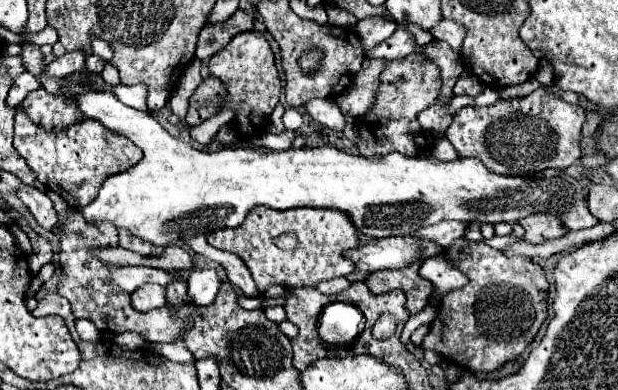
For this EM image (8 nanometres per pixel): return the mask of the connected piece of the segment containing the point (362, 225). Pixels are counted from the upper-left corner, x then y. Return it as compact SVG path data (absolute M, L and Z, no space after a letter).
M24 43L22 61L26 69L42 81L42 87L50 93L62 93L62 87L68 87L68 93L74 95L78 109L90 117L100 121L110 131L118 131L120 135L128 137L136 147L142 149L144 157L132 169L122 171L114 177L108 177L98 193L98 197L82 209L82 215L88 223L112 223L116 229L124 229L130 235L144 239L152 245L182 245L184 237L206 235L216 229L238 227L248 217L254 207L272 207L272 209L296 209L296 207L332 207L348 213L356 225L356 229L368 237L390 237L390 235L410 235L420 227L434 225L446 219L456 221L478 221L478 223L518 223L522 217L532 213L556 213L562 217L562 223L568 229L586 229L594 227L600 221L588 211L588 205L582 197L580 183L566 175L560 169L546 169L542 173L530 177L506 177L490 173L482 161L470 159L456 159L450 163L438 161L434 157L420 159L420 157L404 157L400 153L390 153L384 157L360 157L348 155L334 147L318 147L318 149L286 149L286 151L270 151L260 153L256 149L244 147L224 147L220 151L204 151L196 149L190 143L170 135L150 113L138 111L134 107L124 105L114 93L110 91L92 91L80 85L62 85L60 77L46 77L42 53L36 45Z

